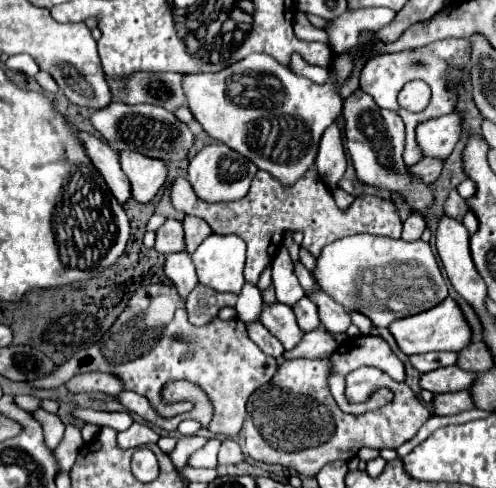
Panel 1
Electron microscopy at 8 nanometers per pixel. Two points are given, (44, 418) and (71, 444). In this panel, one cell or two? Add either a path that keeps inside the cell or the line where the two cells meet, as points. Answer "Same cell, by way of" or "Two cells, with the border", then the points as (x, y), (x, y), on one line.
Two cells, with the border (54, 450), (60, 444), (60, 441), (62, 441), (63, 439), (66, 421)

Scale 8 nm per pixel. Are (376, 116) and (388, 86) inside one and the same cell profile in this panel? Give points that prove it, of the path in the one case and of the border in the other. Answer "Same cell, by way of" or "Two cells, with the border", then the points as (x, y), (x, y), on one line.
Two cells, with the border (359, 88), (368, 93), (368, 95), (371, 95), (378, 107), (396, 111), (402, 118), (405, 125), (403, 160), (407, 166)

